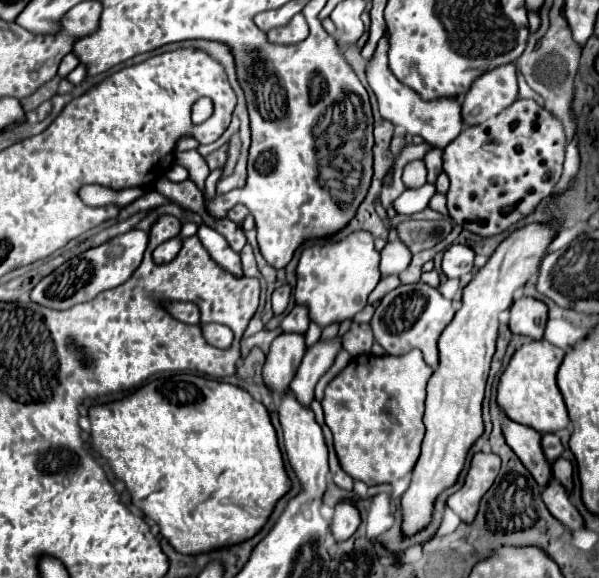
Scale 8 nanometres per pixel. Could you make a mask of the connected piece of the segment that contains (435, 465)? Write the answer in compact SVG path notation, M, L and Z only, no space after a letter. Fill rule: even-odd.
M530 224L510 234L496 248L488 264L464 288L462 308L456 312L456 316L444 328L438 340L440 366L428 382L428 398L424 414L426 436L422 442L422 454L414 466L410 486L400 498L402 504L400 528L402 534L408 538L422 532L430 524L436 498L448 486L456 484L464 468L468 450L484 432L482 400L484 400L486 378L490 372L490 360L496 350L498 316L502 310L510 308L510 302L514 300L514 290L524 286L528 278L538 270L538 264L552 240L554 240L554 228L540 224Z

